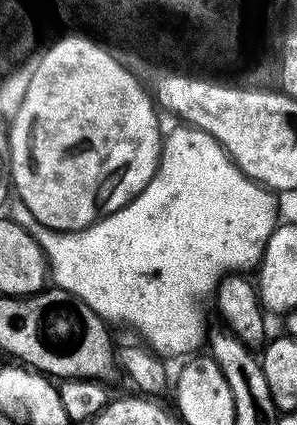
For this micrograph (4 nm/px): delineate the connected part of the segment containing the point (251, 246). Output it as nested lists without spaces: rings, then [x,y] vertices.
[[[177,125],[177,128],[170,135],[168,132],[164,136],[161,161],[157,165],[157,172],[154,173],[153,180],[123,209],[119,209],[103,219],[98,219],[90,227],[84,227],[81,231],[54,231],[52,227],[35,220],[33,223],[29,223],[27,233],[40,245],[48,263],[48,274],[58,288],[73,294],[77,298],[81,298],[95,313],[101,315],[102,319],[110,324],[126,323],[127,326],[134,327],[158,351],[154,351],[158,356],[185,355],[184,357],[189,357],[196,352],[193,350],[200,343],[202,346],[207,339],[207,329],[206,326],[203,327],[203,313],[200,309],[201,298],[207,294],[210,296],[225,276],[234,273],[249,273],[249,270],[252,272],[260,263],[264,247],[278,224],[278,200],[272,190],[261,186],[260,183],[253,179],[249,179],[230,159],[228,152],[207,132],[203,132],[195,126]]]

